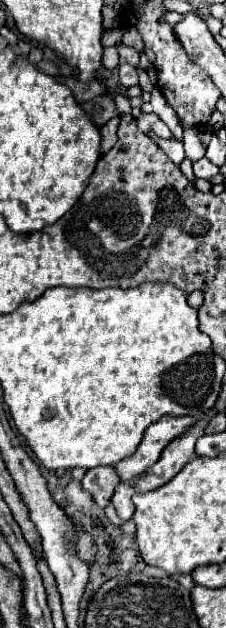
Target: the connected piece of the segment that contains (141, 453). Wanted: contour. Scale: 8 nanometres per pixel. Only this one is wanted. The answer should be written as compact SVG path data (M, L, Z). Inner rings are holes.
M190 415L188 417L162 417L160 421L152 423L146 429L144 439L140 441L136 453L114 465L120 479L128 481L132 477L138 477L142 473L146 473L160 459L164 447L170 441L174 441L176 437L180 437L194 423L196 423L196 419L190 417Z

